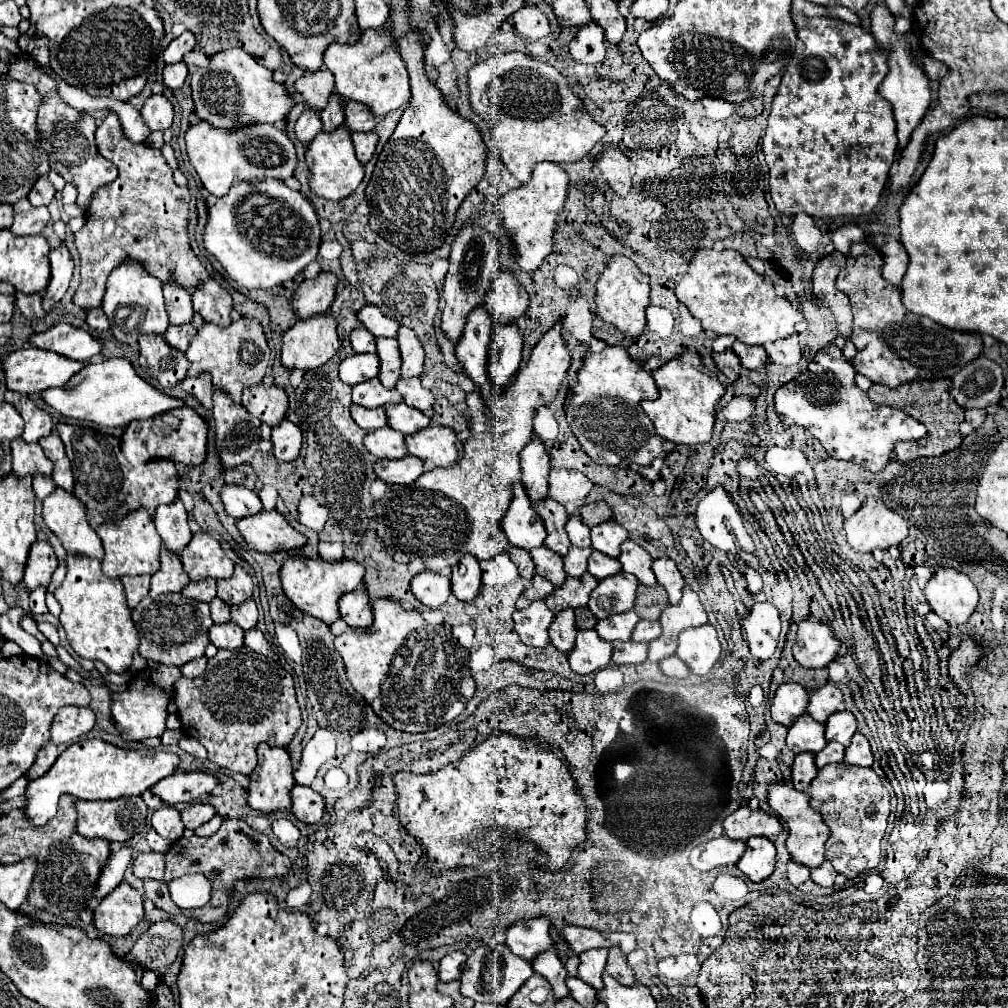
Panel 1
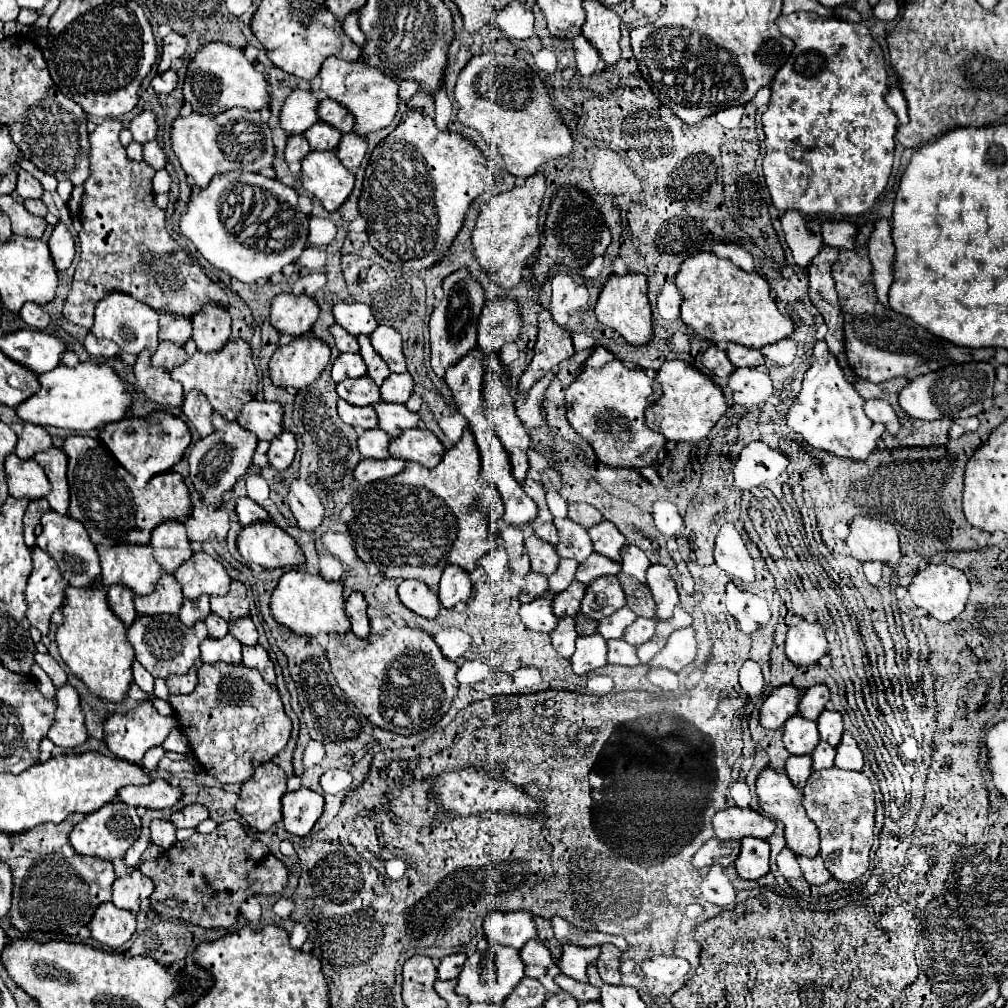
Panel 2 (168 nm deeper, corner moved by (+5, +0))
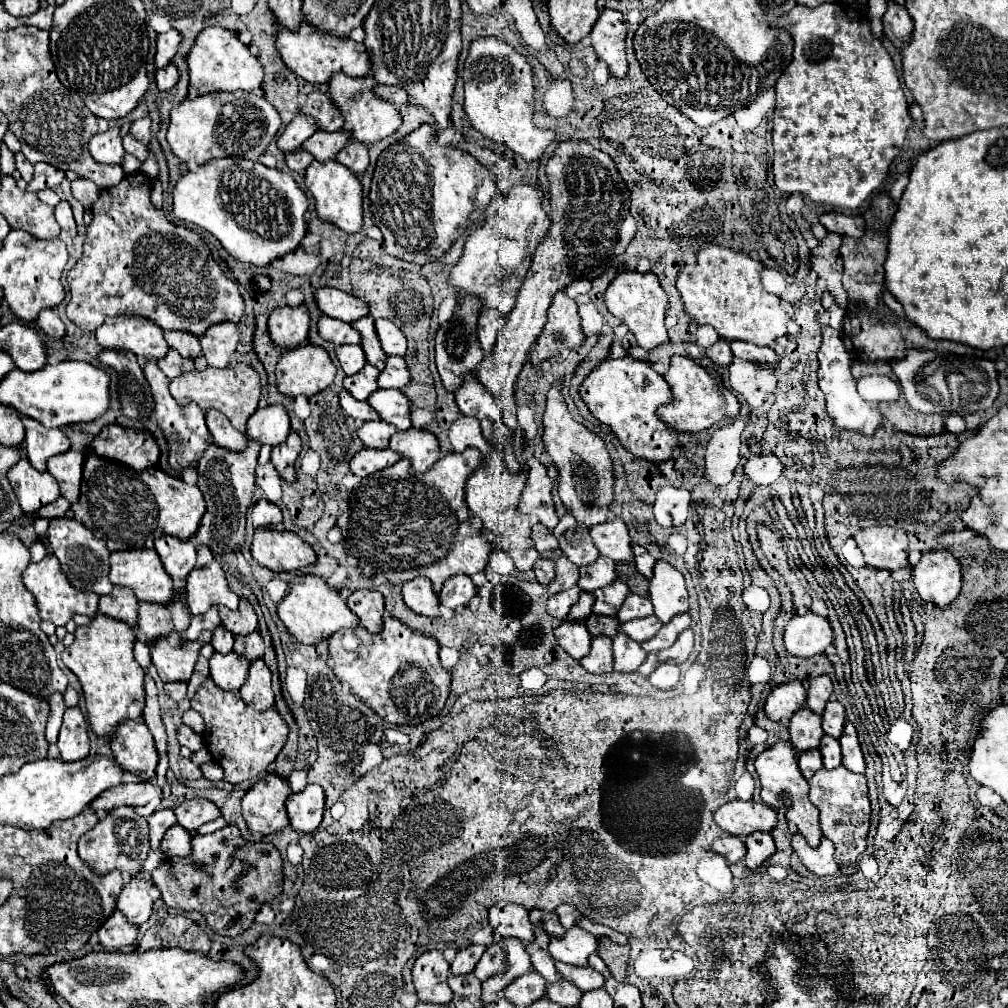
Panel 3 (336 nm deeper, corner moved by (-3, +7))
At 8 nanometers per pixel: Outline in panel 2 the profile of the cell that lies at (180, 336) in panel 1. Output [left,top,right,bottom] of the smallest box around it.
[152,341,186,371]

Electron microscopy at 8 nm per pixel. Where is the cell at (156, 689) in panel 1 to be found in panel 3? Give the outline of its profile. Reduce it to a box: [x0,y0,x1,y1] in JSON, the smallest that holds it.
[110,720,158,780]

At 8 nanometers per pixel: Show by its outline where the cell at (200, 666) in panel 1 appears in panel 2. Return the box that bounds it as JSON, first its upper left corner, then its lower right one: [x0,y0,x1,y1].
[168,667,196,693]

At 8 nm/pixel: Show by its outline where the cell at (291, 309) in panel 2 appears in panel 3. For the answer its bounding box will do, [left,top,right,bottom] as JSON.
[268,306,310,350]

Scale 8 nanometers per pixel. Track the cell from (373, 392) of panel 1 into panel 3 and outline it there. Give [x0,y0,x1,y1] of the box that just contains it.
[344,364,378,400]

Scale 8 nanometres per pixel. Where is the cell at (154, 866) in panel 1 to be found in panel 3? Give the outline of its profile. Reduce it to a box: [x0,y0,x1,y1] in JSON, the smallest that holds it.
[116,878,152,926]

